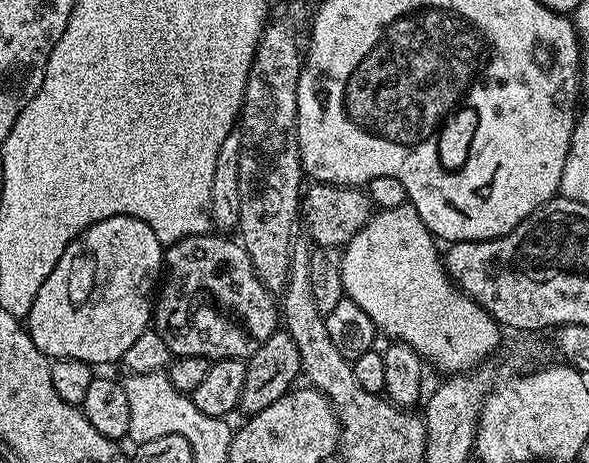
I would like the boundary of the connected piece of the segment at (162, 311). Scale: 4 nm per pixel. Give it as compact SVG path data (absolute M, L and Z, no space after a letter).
M208 232L200 233L197 237L184 237L164 250L163 265L167 272L164 274L163 284L160 286L159 292L155 297L155 308L151 313L151 321L158 335L163 339L163 343L167 343L169 352L173 357L207 357L210 359L240 357L242 359L248 359L253 356L255 351L259 351L259 347L271 334L278 332L279 305L275 300L274 294L270 293L269 288L259 279L259 275L255 275L255 267L251 263L245 246L241 244L240 240L233 238L232 241L232 239L229 238L232 236L229 235L217 235L221 237L213 236L214 234L212 232Z

